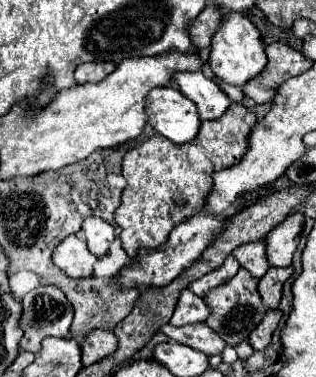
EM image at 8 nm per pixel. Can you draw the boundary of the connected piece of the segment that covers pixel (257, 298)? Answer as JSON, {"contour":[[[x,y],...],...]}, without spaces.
{"contour":[[[239,269],[237,277],[233,277],[231,281],[227,281],[225,285],[209,291],[205,295],[205,303],[211,307],[211,317],[209,321],[205,321],[219,337],[223,337],[227,341],[227,345],[235,347],[241,341],[247,341],[249,333],[261,323],[261,319],[267,313],[267,307],[261,301],[261,295],[257,291],[257,279],[249,275],[247,269]]]}

